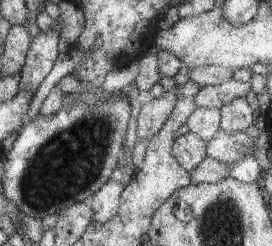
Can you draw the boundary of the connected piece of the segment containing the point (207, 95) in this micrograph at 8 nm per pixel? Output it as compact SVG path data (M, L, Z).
M232 78L228 82L223 82L219 85L202 87L195 96L195 101L198 107L216 107L220 109L224 105L230 104L234 99L245 98L250 89L250 82L243 83Z

